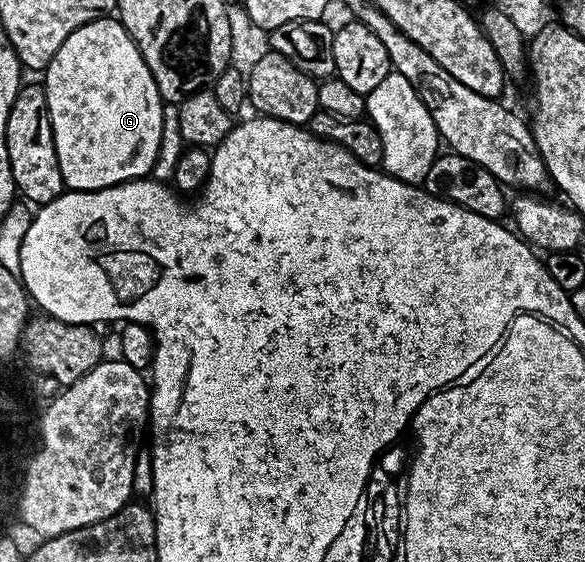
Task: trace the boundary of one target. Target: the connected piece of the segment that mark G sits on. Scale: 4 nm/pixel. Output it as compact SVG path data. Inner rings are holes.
M93 20L72 30L72 34L64 38L64 46L56 50L52 62L46 67L44 87L56 158L60 162L62 183L67 189L95 192L151 175L160 146L164 101L156 90L156 82L152 78L152 70L148 70L148 62L144 62L136 42L132 42L121 20Z

